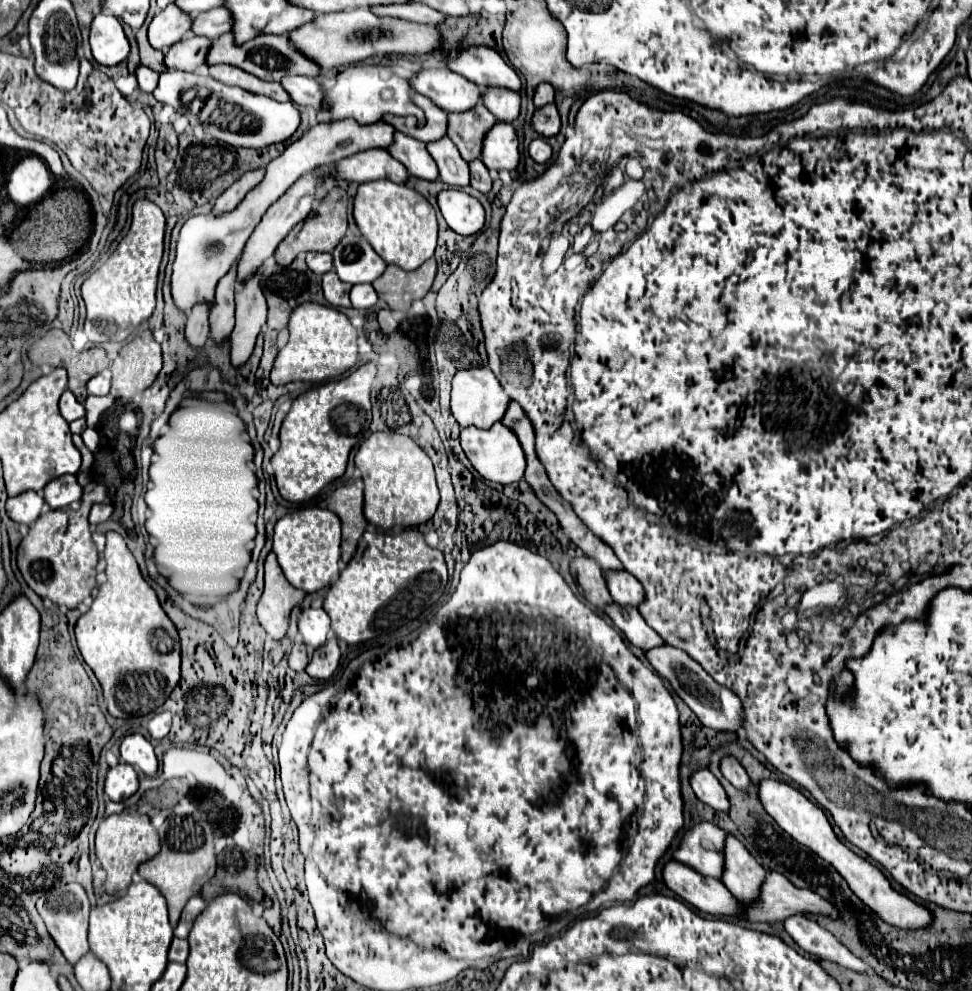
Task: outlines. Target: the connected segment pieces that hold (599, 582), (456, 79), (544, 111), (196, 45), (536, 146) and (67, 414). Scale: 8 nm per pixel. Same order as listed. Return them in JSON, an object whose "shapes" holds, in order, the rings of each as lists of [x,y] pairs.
{"shapes":[[[[575,558],[571,562],[571,572],[575,582],[579,584],[583,596],[587,602],[591,602],[597,608],[603,608],[605,604],[611,604],[613,598],[607,590],[607,582],[603,576],[603,570],[597,566],[591,558]]],[[[421,70],[411,80],[411,88],[433,100],[445,112],[467,112],[481,100],[481,88],[451,70]]],[[[547,104],[547,106],[535,110],[535,114],[533,114],[533,128],[545,138],[559,134],[561,118],[559,118],[559,112],[557,112],[555,104]]],[[[189,36],[179,40],[171,46],[171,50],[165,54],[165,66],[175,70],[195,70],[205,60],[205,52],[209,52],[209,38],[203,36]]],[[[537,138],[537,140],[533,140],[533,142],[529,144],[529,154],[531,154],[531,158],[533,158],[535,162],[545,164],[545,162],[549,162],[553,150],[551,150],[551,146],[549,146],[543,138]]],[[[65,390],[65,394],[61,396],[59,408],[61,408],[61,416],[67,422],[73,422],[73,420],[85,416],[85,406],[81,402],[77,402],[77,398],[73,396],[73,392],[69,392],[69,390]]]]}

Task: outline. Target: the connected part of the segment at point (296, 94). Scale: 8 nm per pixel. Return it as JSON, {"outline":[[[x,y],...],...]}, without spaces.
{"outline":[[[285,76],[285,80],[281,80],[281,86],[289,92],[291,100],[303,106],[311,106],[315,110],[321,108],[321,100],[323,100],[323,90],[319,88],[319,84],[309,78],[309,76]]]}

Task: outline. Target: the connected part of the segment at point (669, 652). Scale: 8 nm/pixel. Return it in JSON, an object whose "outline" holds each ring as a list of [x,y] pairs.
{"outline":[[[665,644],[665,648],[653,648],[653,652],[647,652],[647,660],[651,662],[651,666],[665,676],[673,690],[681,696],[681,700],[697,714],[697,718],[701,720],[703,726],[713,728],[717,732],[739,732],[743,728],[743,718],[741,718],[741,700],[739,696],[733,694],[733,690],[729,690],[727,686],[717,684],[703,668],[701,664],[697,664],[693,658],[689,658],[687,654],[679,652],[677,648],[671,648]]]}

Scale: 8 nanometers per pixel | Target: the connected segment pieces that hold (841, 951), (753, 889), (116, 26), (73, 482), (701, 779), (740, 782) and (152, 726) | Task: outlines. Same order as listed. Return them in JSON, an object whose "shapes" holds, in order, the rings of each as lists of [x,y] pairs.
{"shapes":[[[[793,916],[793,918],[785,920],[785,930],[799,948],[803,948],[805,952],[809,952],[813,956],[819,956],[821,960],[835,962],[835,964],[839,964],[847,970],[859,972],[859,974],[871,972],[871,968],[863,960],[853,956],[851,950],[845,948],[829,930],[821,928],[813,920],[807,920],[805,916]]],[[[727,834],[725,872],[721,880],[737,900],[743,900],[745,904],[757,902],[765,874],[767,870],[747,852],[747,848],[735,836]]],[[[97,14],[91,22],[91,52],[103,66],[117,66],[129,54],[129,42],[121,28],[121,22],[111,14]]],[[[59,476],[57,480],[49,482],[45,486],[45,502],[57,510],[57,508],[67,508],[71,502],[81,500],[83,488],[77,482],[77,476]]],[[[709,770],[695,772],[691,776],[691,786],[701,802],[705,802],[707,806],[711,806],[719,812],[729,812],[729,798],[727,798],[721,782]]],[[[733,756],[723,758],[723,762],[721,762],[721,772],[723,772],[723,776],[725,776],[735,788],[739,788],[739,790],[747,790],[747,788],[751,786],[751,778],[747,776],[745,768],[743,768]]],[[[159,712],[159,714],[155,714],[155,716],[151,718],[151,722],[149,722],[147,728],[149,728],[151,738],[155,738],[155,740],[165,738],[165,736],[169,734],[169,728],[171,728],[171,716],[169,716],[169,712]]]]}

